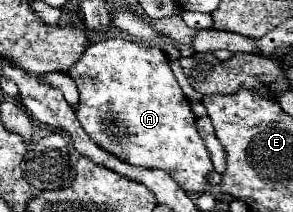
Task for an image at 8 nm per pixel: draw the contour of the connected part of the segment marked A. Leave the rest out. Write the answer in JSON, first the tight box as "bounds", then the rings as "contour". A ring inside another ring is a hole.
{"bounds":[66,37,214,193],"contour":[[[110,37],[102,43],[90,45],[78,65],[66,73],[72,77],[80,93],[76,117],[96,145],[130,165],[166,171],[186,193],[206,193],[210,189],[210,173],[214,173],[210,151],[198,133],[190,101],[184,97],[164,51],[144,43]]]}

